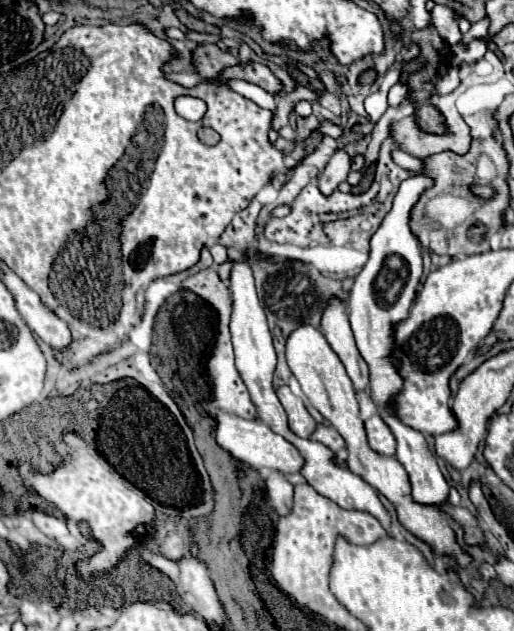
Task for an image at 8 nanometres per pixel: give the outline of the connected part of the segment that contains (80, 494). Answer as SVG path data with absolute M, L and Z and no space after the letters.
M81 453L81 459L69 455L65 465L61 465L51 475L33 471L25 461L19 463L19 471L27 481L27 487L31 487L43 499L55 503L55 507L65 513L67 525L73 535L77 535L79 521L87 521L91 525L91 535L101 543L101 551L95 553L89 561L77 563L77 571L81 573L81 577L91 577L97 571L109 571L119 563L129 547L145 541L147 533L151 531L151 501L145 499L139 489L121 481L121 477L117 477L113 471L103 471L101 463L89 453Z

